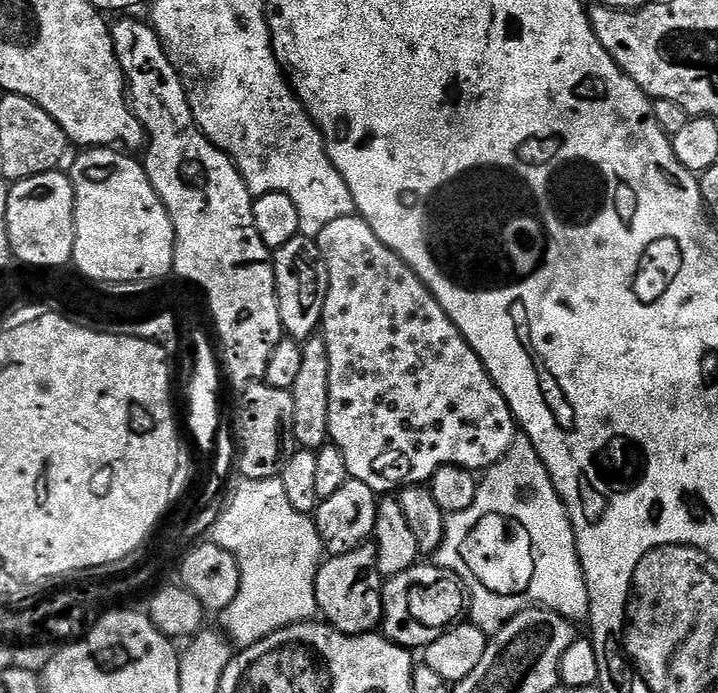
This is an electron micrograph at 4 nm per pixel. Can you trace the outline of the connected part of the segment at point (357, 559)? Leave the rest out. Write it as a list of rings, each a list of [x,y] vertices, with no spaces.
[[[364,544],[350,554],[325,559],[316,575],[316,607],[319,615],[347,636],[372,634],[381,627],[384,618],[384,589],[376,565],[376,549]]]

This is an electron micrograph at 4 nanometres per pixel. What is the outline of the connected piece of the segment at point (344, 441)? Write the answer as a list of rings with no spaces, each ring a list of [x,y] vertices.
[[[358,214],[337,218],[336,221],[330,222],[330,226],[322,230],[318,243],[324,252],[324,261],[328,267],[328,289],[320,319],[320,328],[326,342],[326,354],[330,357],[328,438],[331,443],[338,446],[338,450],[342,450],[342,458],[346,458],[349,477],[358,482],[366,482],[366,486],[373,488],[377,494],[396,494],[400,489],[408,488],[412,484],[427,485],[433,474],[447,464],[469,470],[487,470],[497,464],[516,441],[518,425],[512,417],[506,398],[502,398],[498,386],[482,366],[478,354],[474,354],[474,350],[461,336],[458,326],[454,326],[446,310],[442,310],[440,303],[433,298],[432,291],[417,278],[414,270],[410,270],[410,266],[406,266],[401,256],[394,254],[394,250],[390,250],[390,246],[386,246],[386,242],[382,242],[378,234],[374,234],[374,230],[370,230],[370,226]]]

